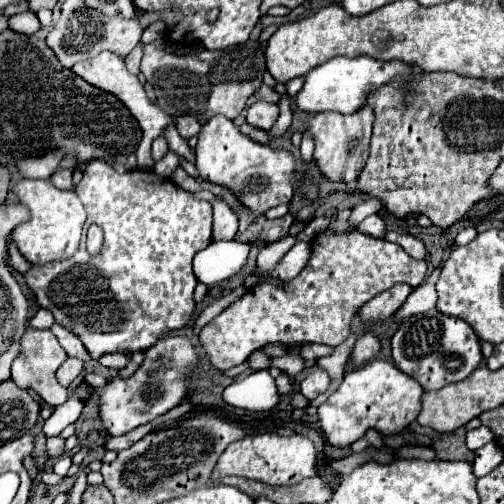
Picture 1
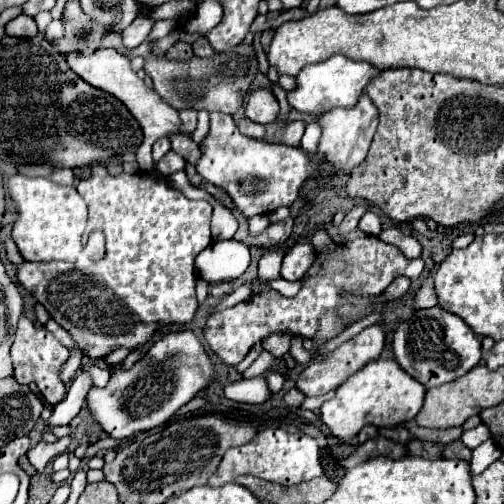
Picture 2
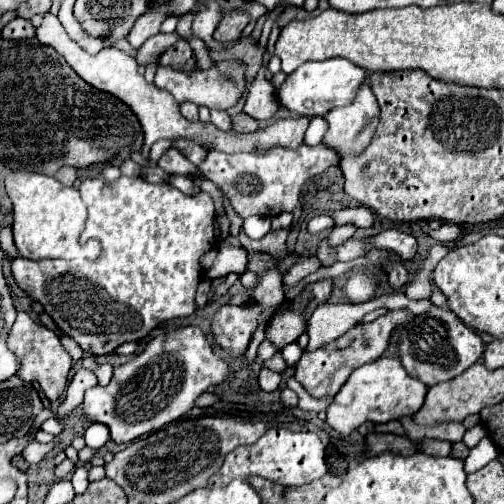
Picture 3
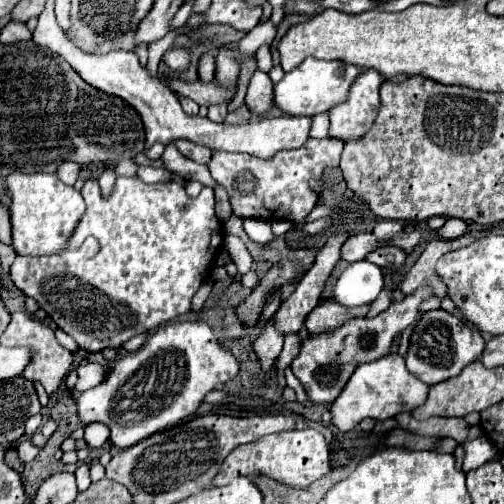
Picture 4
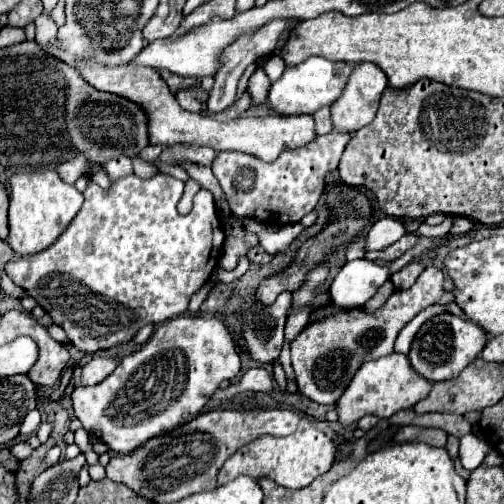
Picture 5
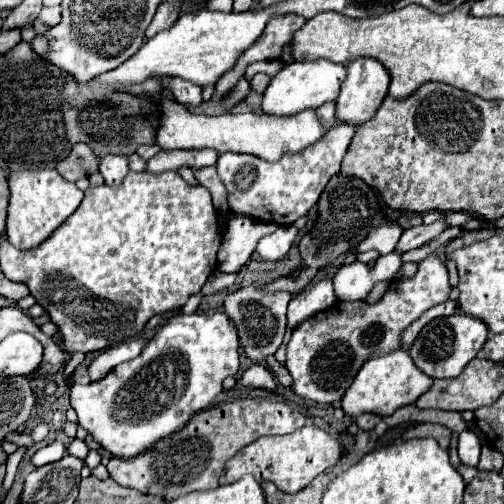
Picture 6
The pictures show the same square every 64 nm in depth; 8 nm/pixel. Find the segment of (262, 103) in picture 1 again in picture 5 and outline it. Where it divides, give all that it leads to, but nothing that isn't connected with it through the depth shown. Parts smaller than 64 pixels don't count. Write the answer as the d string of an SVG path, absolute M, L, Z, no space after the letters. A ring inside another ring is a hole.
M258 68L252 76L250 76L250 84L248 84L248 90L250 90L250 96L252 96L252 102L256 104L262 104L266 102L266 96L268 96L268 88L270 88L270 78Z

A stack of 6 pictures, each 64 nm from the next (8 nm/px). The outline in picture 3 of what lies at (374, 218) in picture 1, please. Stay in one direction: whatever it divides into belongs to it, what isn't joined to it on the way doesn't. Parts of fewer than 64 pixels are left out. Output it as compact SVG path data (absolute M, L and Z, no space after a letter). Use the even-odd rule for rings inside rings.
M358 206L358 208L344 208L344 210L332 210L330 216L334 218L334 224L336 226L342 226L342 224L354 224L354 226L372 226L374 224L374 214L364 208L364 206Z

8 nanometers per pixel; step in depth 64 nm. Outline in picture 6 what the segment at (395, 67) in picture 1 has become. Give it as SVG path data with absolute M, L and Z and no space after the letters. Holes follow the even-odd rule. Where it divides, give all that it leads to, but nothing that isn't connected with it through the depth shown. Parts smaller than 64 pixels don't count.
M328 60L318 62L292 62L272 76L266 92L262 94L262 112L268 116L292 116L306 108L318 108L328 100L336 100L346 68Z

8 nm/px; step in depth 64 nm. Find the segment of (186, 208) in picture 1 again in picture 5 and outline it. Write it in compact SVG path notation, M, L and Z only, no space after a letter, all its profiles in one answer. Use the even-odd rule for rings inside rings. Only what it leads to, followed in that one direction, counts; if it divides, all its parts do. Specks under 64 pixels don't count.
M158 172L150 180L130 174L114 182L108 190L90 182L84 190L84 204L80 212L56 238L56 242L38 254L14 254L6 262L4 270L52 316L54 324L66 332L76 350L92 354L130 342L148 322L156 324L184 314L190 296L204 286L218 264L224 232L214 198L202 188L194 196L192 210L188 214L180 214L176 206L182 192L184 182L164 172Z

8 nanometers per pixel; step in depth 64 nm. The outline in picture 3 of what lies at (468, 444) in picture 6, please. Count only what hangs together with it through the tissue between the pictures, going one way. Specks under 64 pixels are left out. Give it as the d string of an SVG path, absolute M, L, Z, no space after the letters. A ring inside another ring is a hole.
M482 438L474 448L470 448L468 458L464 460L464 470L466 472L476 472L494 458L498 458L498 450L496 450L494 442L490 438Z

